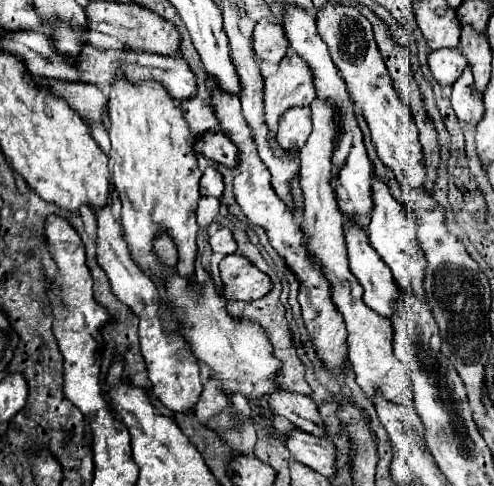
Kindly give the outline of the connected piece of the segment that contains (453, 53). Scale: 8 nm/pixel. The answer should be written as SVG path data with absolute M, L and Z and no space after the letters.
M458 48L436 50L428 56L428 68L440 86L452 86L466 68L466 58Z

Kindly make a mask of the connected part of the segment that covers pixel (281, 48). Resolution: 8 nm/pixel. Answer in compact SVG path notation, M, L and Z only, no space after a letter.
M268 18L258 20L252 32L252 50L260 60L280 62L288 50L284 28L270 22Z

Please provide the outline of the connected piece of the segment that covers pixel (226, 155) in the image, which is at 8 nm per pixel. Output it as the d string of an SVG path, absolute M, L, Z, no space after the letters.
M206 132L194 142L194 152L228 168L236 166L236 146L222 132Z

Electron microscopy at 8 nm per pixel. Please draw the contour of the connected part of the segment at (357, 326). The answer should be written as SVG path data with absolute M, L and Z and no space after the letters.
M322 100L312 102L312 122L314 130L306 142L306 146L300 150L300 182L304 190L304 218L302 218L302 232L306 234L304 246L312 254L314 262L322 268L326 280L332 288L332 302L338 308L338 312L344 316L346 330L348 330L348 346L350 346L350 366L356 374L358 386L366 392L366 398L372 400L374 388L378 388L386 400L412 406L410 402L410 382L406 378L406 368L394 358L394 328L392 322L378 316L374 310L370 310L362 300L362 286L354 278L354 274L348 268L348 250L346 250L346 238L344 238L344 218L334 202L334 192L330 188L330 150L334 148L334 110L332 106L326 106Z

